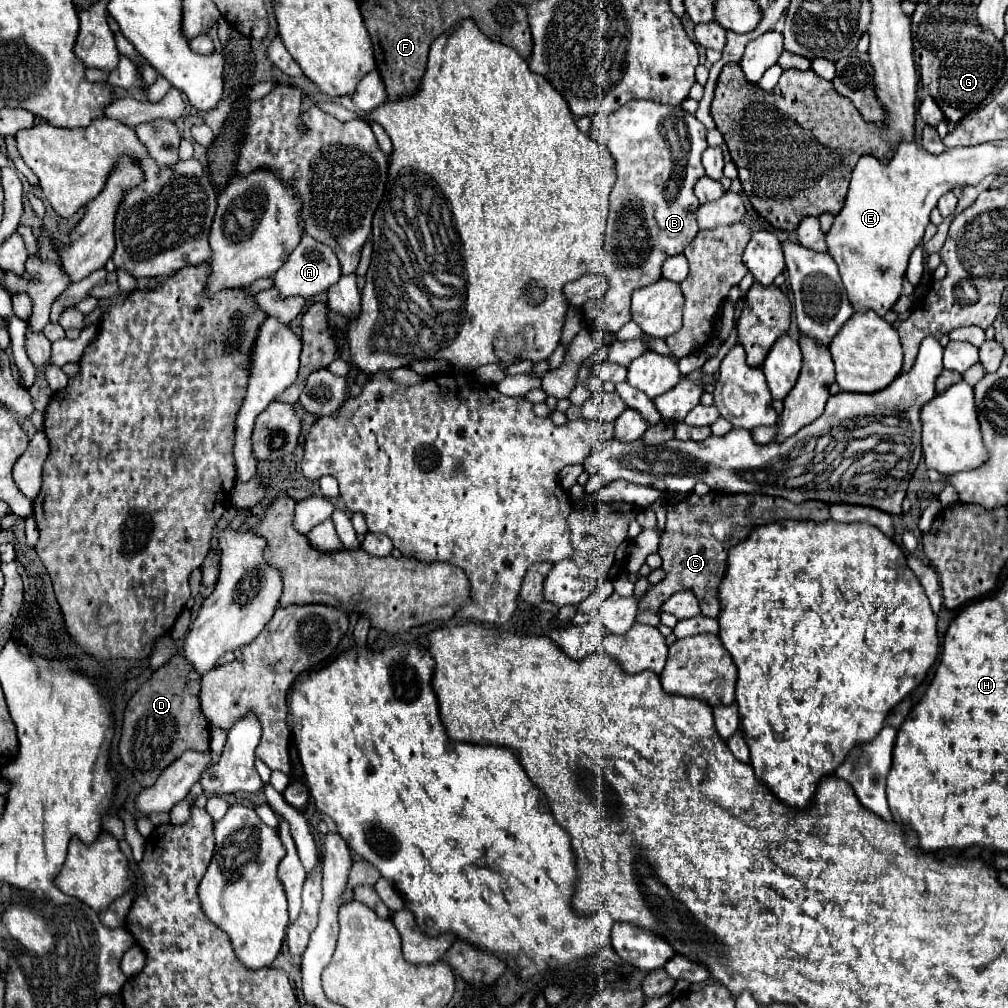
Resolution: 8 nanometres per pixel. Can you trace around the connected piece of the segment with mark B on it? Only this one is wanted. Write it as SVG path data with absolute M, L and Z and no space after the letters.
M635 101L627 103L627 107L621 107L611 115L593 115L591 137L609 147L617 165L617 183L611 191L611 213L605 231L605 249L601 255L601 271L609 279L609 291L603 299L595 301L595 315L591 315L601 331L617 333L625 323L629 323L631 293L639 287L659 281L663 261L671 255L679 255L697 235L699 225L695 221L695 213L701 203L697 201L693 187L705 175L701 165L701 153L707 149L705 133L707 129L703 123L699 123L695 115L683 111L679 105L671 107L651 101Z

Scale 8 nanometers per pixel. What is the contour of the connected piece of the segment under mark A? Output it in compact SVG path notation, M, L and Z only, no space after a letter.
M303 235L299 247L289 255L289 259L283 263L283 267L275 273L275 287L283 297L299 295L299 297L311 297L317 293L327 291L331 285L335 285L341 277L341 265L337 255L331 247L319 243L311 235Z

